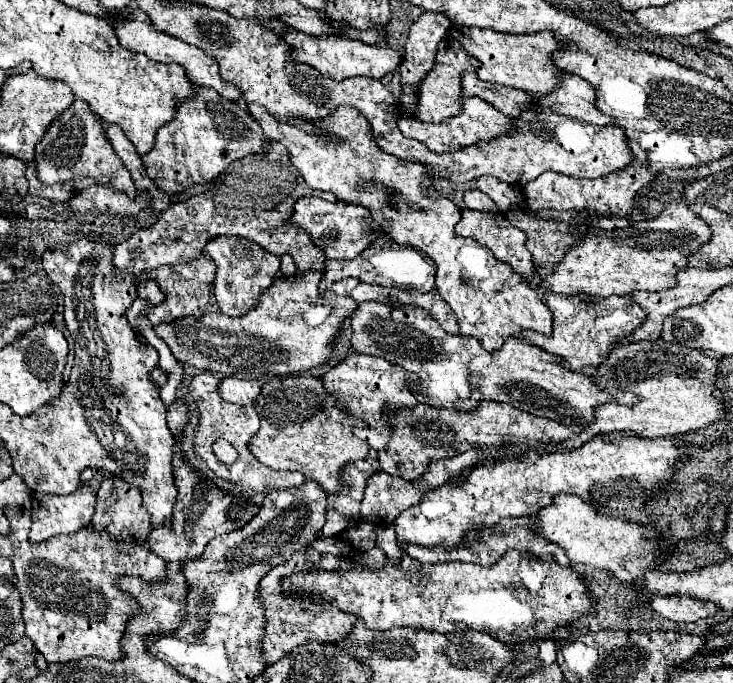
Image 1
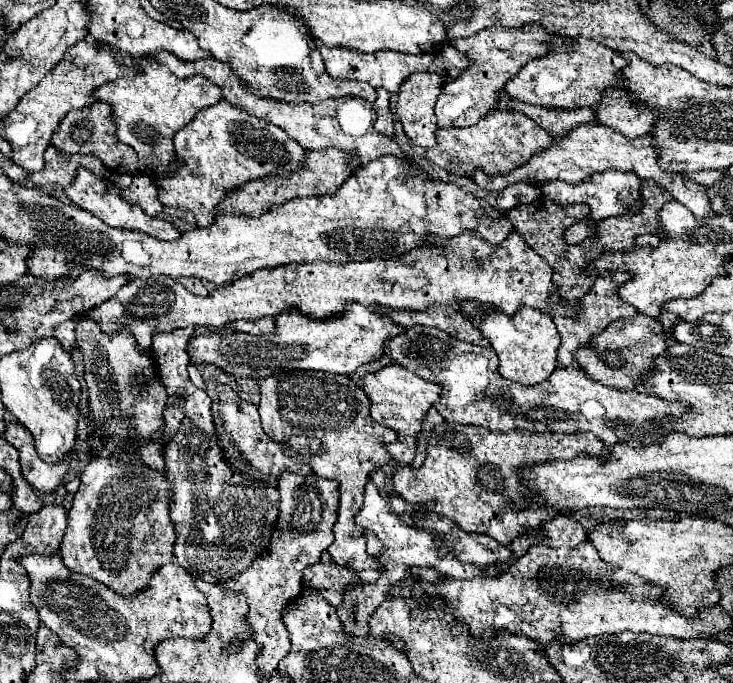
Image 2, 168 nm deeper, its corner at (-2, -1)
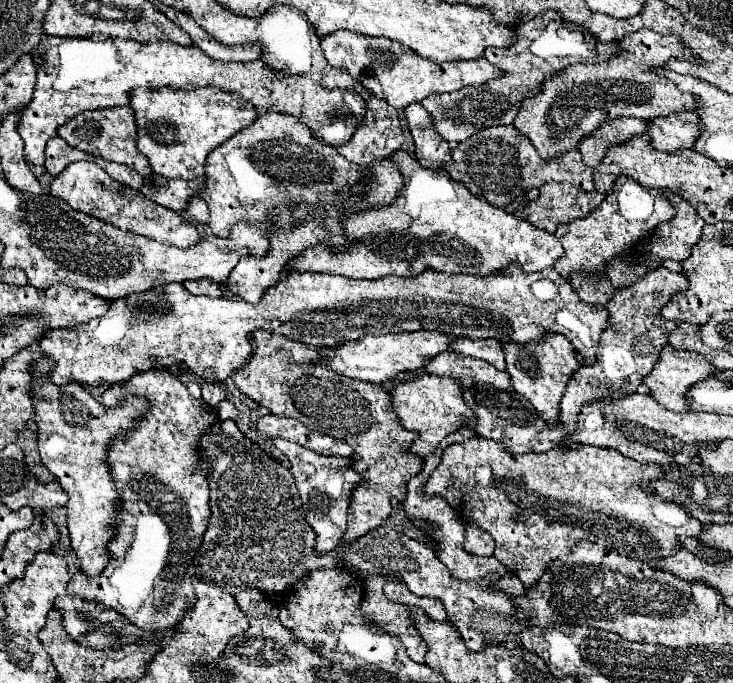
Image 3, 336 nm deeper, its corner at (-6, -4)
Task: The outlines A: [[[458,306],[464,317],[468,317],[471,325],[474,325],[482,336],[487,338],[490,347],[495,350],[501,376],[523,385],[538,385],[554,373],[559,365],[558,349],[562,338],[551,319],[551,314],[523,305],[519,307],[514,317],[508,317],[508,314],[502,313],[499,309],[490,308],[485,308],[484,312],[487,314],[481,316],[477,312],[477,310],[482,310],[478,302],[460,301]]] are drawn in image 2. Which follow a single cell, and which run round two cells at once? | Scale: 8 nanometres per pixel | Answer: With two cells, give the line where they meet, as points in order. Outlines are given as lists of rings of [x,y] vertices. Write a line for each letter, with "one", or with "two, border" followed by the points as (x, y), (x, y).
A: one

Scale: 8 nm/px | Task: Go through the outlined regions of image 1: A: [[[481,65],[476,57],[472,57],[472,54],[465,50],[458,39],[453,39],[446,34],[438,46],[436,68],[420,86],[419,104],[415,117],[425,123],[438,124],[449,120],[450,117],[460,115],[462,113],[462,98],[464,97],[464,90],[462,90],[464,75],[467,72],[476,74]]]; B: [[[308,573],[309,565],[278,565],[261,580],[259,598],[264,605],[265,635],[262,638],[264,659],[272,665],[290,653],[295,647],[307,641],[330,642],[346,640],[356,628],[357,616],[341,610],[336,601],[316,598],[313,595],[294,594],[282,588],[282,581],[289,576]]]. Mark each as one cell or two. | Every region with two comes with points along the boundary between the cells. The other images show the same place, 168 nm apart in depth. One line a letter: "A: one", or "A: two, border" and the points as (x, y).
A: one
B: one

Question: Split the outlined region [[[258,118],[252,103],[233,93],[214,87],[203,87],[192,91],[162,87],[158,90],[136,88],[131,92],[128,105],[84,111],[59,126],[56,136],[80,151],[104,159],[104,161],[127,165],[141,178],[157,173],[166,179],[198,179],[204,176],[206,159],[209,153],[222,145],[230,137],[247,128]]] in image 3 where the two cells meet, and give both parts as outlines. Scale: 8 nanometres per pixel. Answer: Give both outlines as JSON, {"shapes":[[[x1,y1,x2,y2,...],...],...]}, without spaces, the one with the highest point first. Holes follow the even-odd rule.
{"shapes":[[[162,87,158,90,136,88,131,92,129,106,135,113,138,128,137,149,147,157,152,171,166,179,198,179,204,176,206,159,209,153,222,145,230,137,247,128,258,118,252,103,233,93,224,92,214,87,203,87,192,91]],[[129,104,84,111,68,123,59,126,56,136,64,139,69,146,104,159,104,161,127,165,134,169,141,178,149,177,151,173,154,173,147,157,144,157,143,153,137,149,138,128,135,113]]]}

